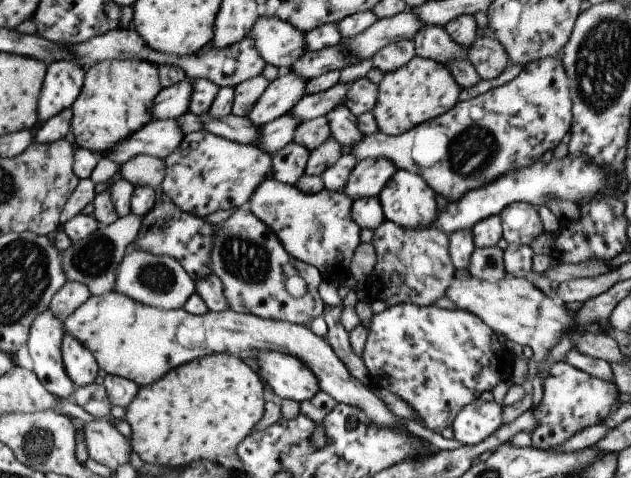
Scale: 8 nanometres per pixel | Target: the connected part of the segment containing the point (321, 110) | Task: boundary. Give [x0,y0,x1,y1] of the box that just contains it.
[287,80,352,122]

